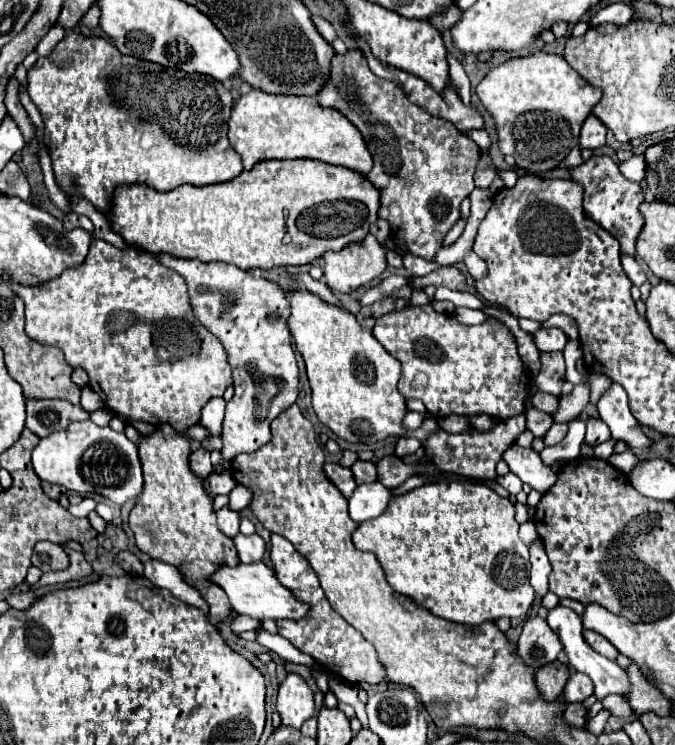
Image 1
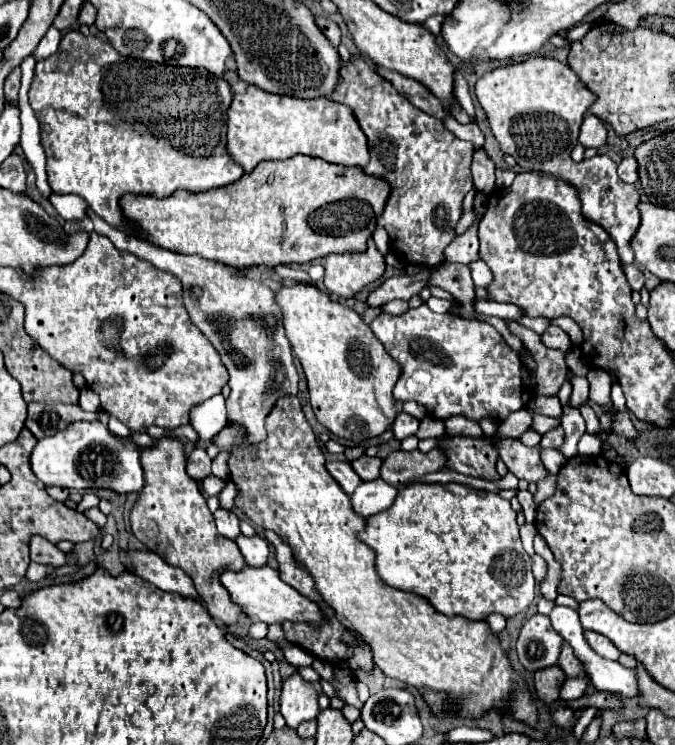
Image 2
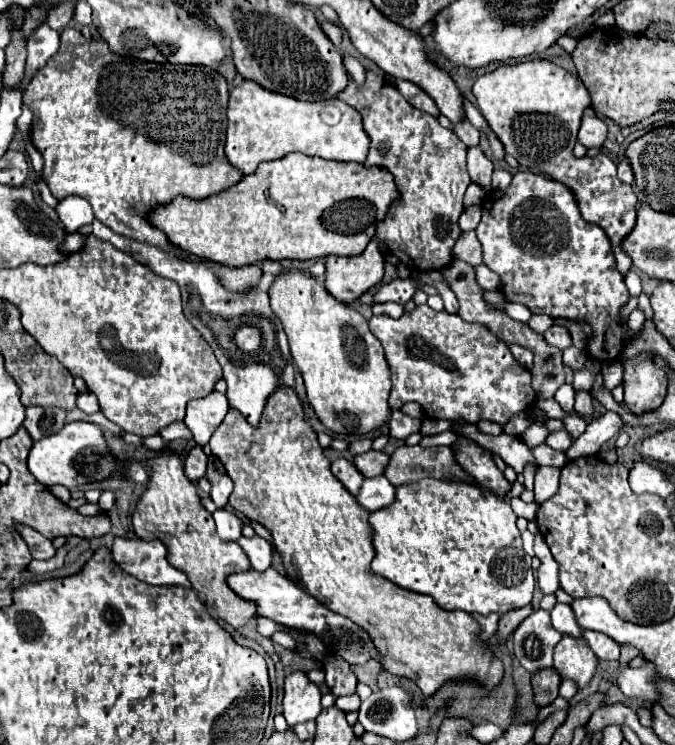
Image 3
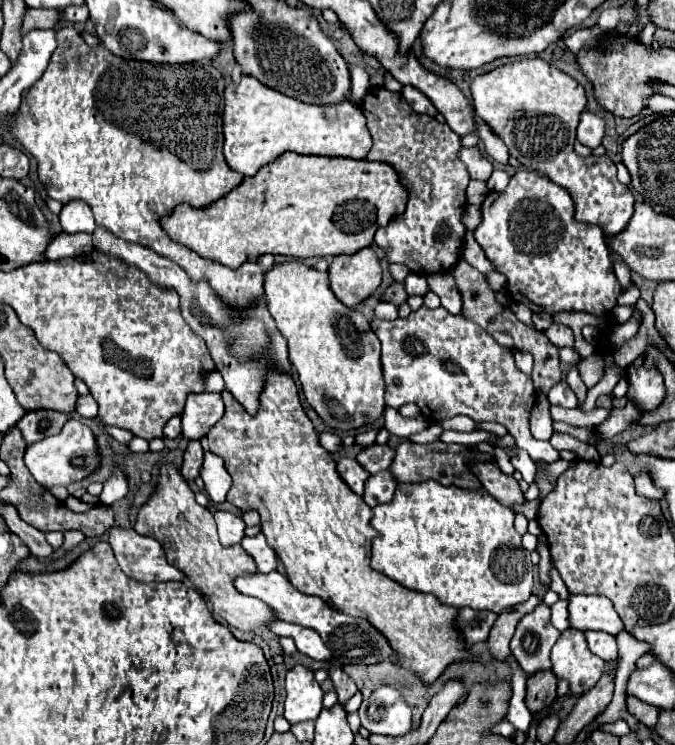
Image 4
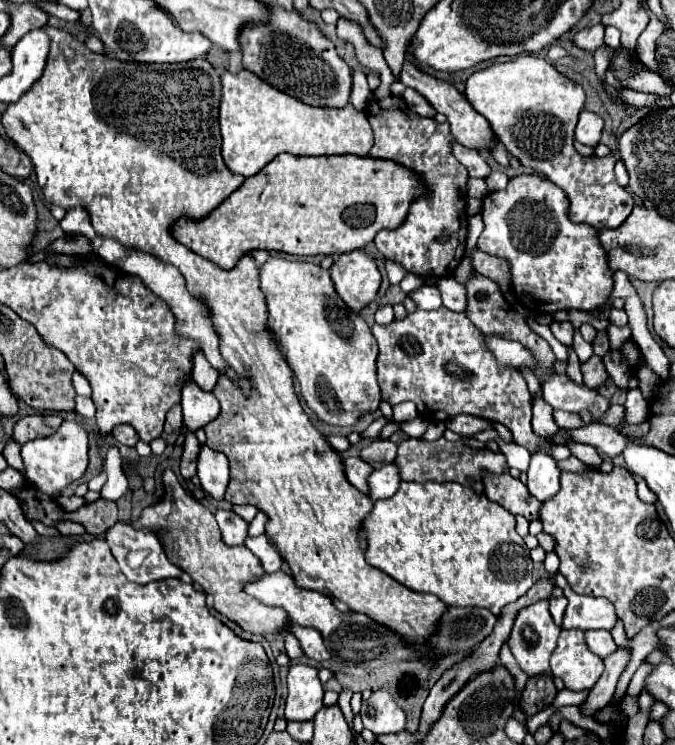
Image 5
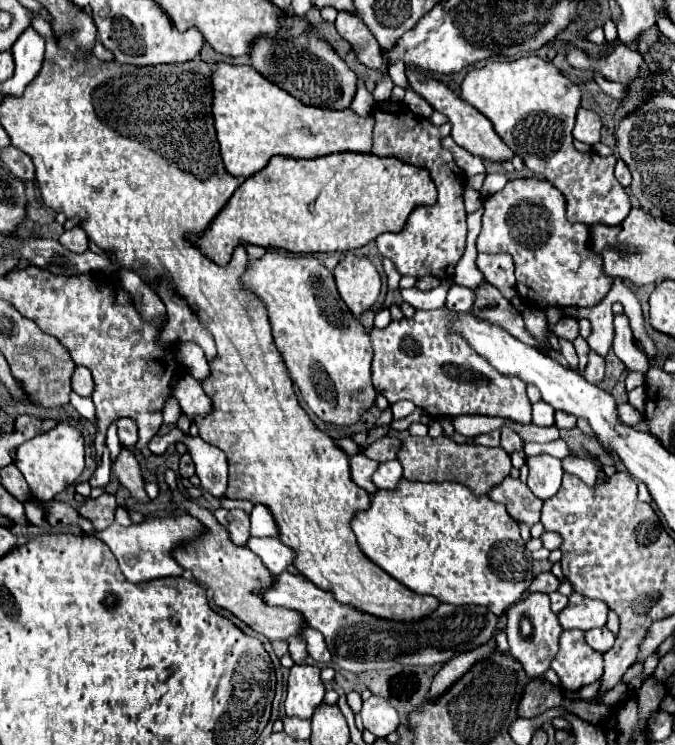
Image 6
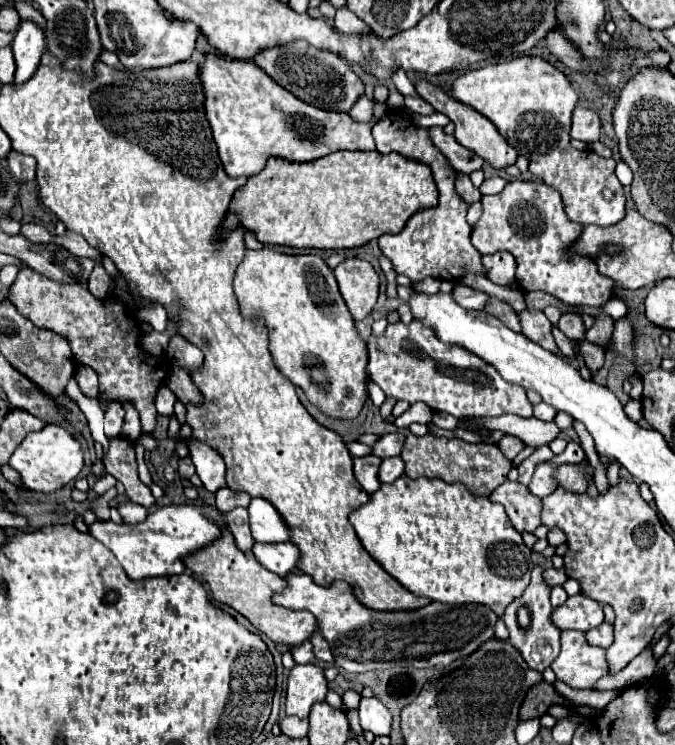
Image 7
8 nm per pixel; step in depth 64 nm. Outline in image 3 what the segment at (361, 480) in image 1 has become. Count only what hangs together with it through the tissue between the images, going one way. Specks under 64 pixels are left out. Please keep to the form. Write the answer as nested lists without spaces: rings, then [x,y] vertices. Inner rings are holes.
[[[370,450],[366,454],[358,454],[354,458],[354,466],[360,470],[364,478],[374,478],[384,472],[384,464],[388,464],[388,456],[384,452]]]

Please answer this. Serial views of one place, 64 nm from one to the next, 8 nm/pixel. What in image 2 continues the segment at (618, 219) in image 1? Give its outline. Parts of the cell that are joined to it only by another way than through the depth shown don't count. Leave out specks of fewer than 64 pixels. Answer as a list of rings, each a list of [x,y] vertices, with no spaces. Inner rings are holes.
[[[532,56],[524,62],[514,62],[484,74],[476,82],[476,96],[488,116],[500,150],[514,156],[518,166],[530,172],[552,174],[572,182],[572,186],[580,192],[582,214],[600,224],[612,236],[622,264],[634,262],[630,240],[640,226],[640,192],[634,184],[626,184],[618,178],[616,164],[606,154],[578,164],[570,158],[570,152],[578,140],[582,118],[596,102],[596,94],[590,92],[582,80],[578,80],[576,72],[556,58]]]

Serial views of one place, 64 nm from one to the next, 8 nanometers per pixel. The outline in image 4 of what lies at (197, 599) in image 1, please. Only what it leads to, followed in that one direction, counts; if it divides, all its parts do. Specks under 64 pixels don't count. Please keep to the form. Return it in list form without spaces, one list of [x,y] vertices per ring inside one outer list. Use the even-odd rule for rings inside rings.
[[[112,528],[108,542],[126,576],[138,582],[184,580],[184,574],[166,562],[164,550],[158,540],[140,536],[132,528]]]

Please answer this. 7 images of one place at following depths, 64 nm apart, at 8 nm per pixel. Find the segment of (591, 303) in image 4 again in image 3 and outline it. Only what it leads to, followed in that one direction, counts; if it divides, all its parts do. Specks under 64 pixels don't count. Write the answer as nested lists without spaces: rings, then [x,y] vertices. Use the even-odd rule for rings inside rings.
[[[520,170],[514,174],[512,184],[506,192],[492,194],[482,204],[482,220],[476,228],[478,240],[482,244],[484,264],[500,276],[500,292],[506,302],[518,302],[530,308],[532,314],[546,314],[550,318],[568,318],[592,328],[592,340],[586,344],[588,358],[598,362],[620,360],[628,344],[640,336],[628,334],[626,320],[620,318],[620,308],[628,304],[630,294],[624,284],[624,276],[616,268],[614,252],[606,232],[586,222],[580,216],[574,194],[568,186],[530,170]]]

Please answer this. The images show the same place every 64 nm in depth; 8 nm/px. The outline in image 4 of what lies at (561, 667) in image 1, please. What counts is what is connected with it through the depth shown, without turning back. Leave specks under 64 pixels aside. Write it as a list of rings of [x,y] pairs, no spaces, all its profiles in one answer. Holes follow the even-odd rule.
[[[540,670],[528,678],[528,692],[526,692],[526,706],[532,714],[548,708],[556,694],[558,678],[550,670]]]

